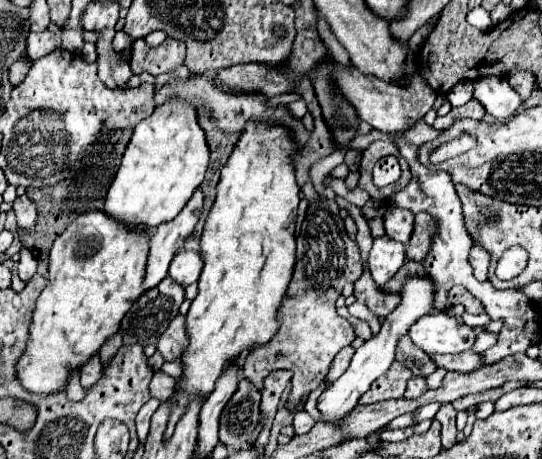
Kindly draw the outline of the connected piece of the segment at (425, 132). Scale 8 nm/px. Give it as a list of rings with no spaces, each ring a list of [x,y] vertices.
[[[422,119],[417,121],[412,128],[403,134],[403,136],[407,142],[420,146],[425,142],[434,140],[439,134],[440,131],[427,125]]]

